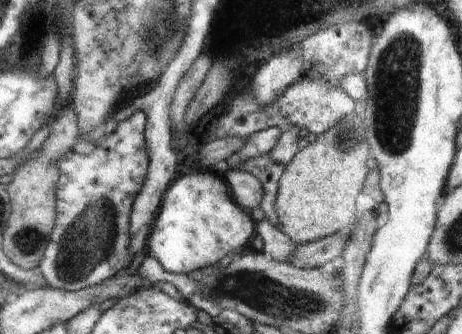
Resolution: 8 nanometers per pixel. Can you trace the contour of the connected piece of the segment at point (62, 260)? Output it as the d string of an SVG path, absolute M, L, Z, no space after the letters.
M136 110L130 118L119 123L107 143L95 145L89 154L67 152L61 160L57 160L60 172L56 190L57 216L50 241L59 246L59 254L42 256L40 262L42 278L49 287L73 292L87 286L99 285L111 276L126 271L132 261L128 251L130 214L135 197L145 182L149 164L147 140L144 135L146 124L145 112Z

